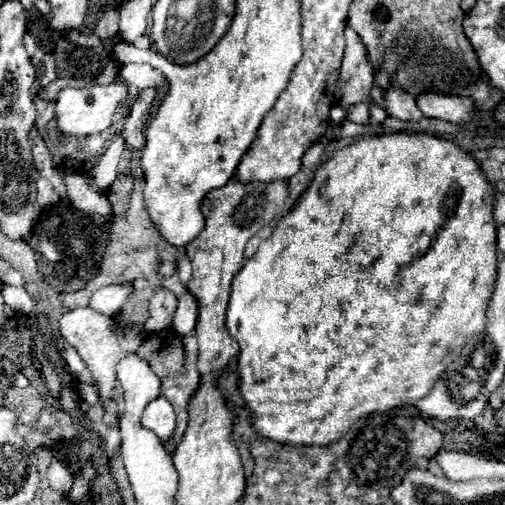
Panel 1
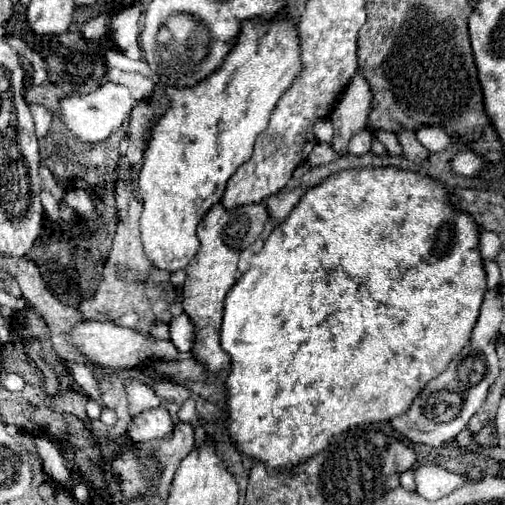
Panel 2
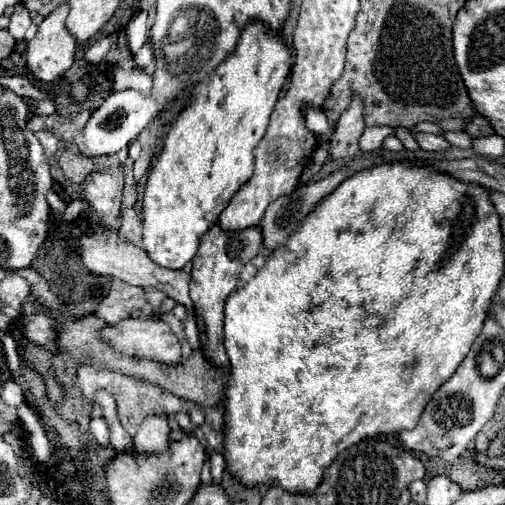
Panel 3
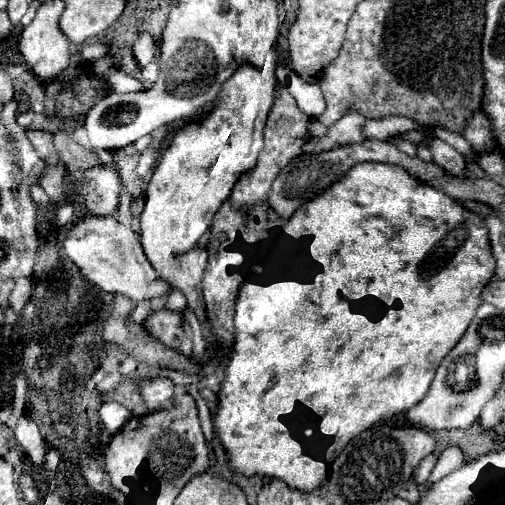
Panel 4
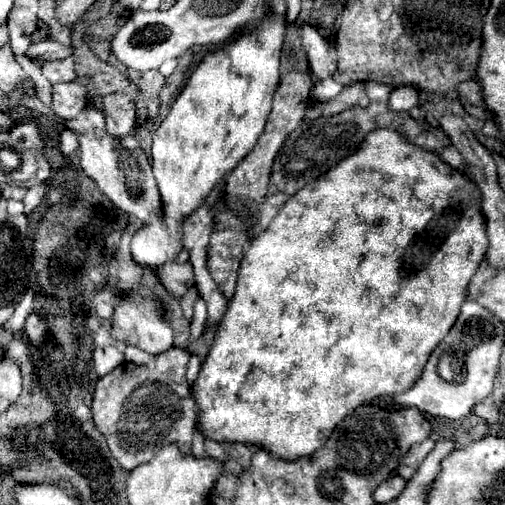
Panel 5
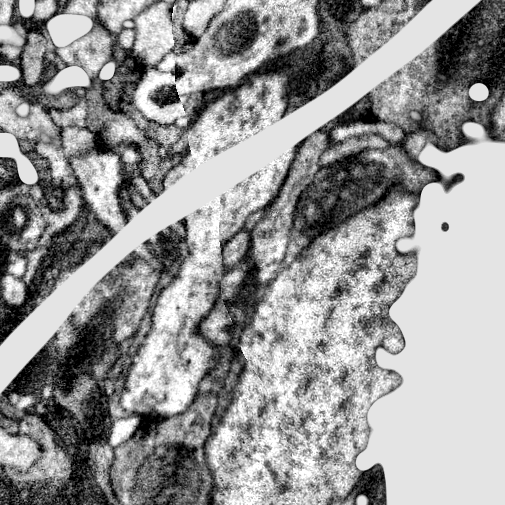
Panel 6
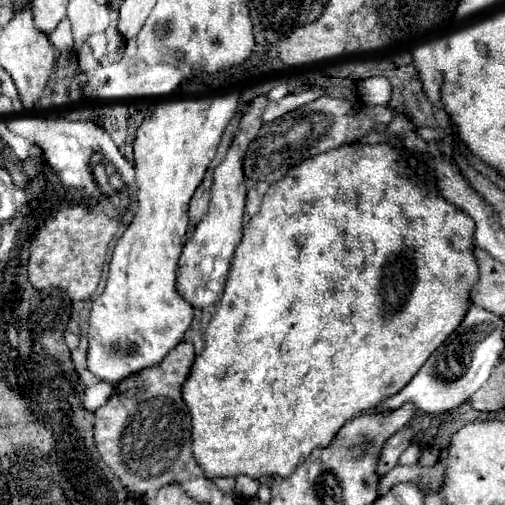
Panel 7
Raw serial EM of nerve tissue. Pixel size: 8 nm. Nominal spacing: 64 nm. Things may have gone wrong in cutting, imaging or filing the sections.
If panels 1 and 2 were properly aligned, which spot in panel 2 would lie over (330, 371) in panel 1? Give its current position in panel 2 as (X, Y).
(322, 379)

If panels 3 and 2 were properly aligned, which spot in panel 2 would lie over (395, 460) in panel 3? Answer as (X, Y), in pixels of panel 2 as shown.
(381, 452)

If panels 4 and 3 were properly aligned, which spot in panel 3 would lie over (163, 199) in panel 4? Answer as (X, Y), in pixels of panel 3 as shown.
(160, 205)

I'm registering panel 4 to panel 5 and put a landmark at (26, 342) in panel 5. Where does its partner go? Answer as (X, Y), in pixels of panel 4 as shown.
(18, 444)

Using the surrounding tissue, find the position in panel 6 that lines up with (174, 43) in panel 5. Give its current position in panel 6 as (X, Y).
(183, 85)

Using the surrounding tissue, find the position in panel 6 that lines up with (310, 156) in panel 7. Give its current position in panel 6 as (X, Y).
(353, 214)

